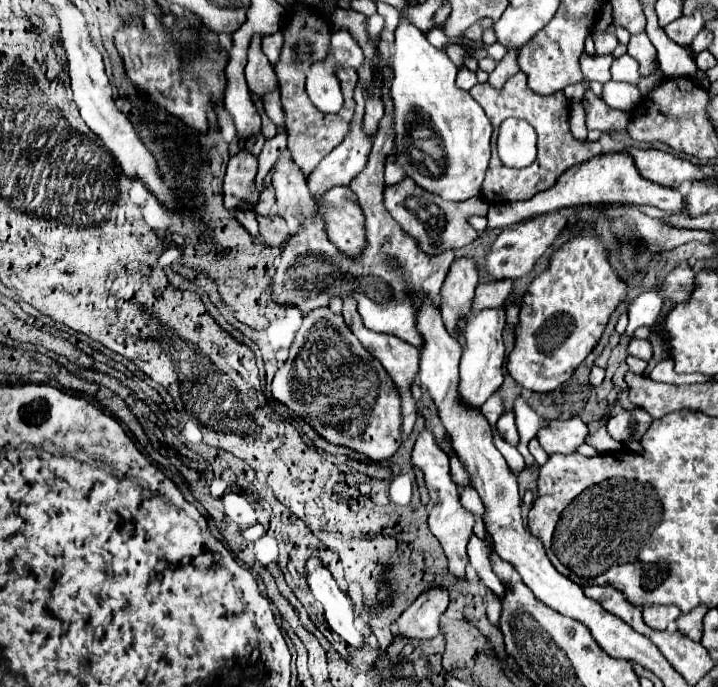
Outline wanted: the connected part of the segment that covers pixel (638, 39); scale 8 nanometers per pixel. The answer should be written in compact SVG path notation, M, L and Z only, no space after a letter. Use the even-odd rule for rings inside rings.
M647 32L631 36L631 40L627 44L627 54L633 56L639 62L643 76L653 72L653 64L655 64L657 52L655 52L655 46L651 44L651 40L647 38Z

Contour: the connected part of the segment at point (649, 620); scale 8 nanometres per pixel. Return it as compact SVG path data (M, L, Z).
M645 606L643 618L647 626L653 626L653 630L665 630L675 618L681 616L681 610L677 606Z

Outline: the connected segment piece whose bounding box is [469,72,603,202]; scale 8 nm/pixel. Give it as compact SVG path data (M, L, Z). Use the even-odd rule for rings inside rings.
M517 72L511 76L501 88L491 86L489 82L475 84L469 94L473 94L473 100L485 110L487 118L495 126L495 134L491 140L491 162L487 168L487 176L483 180L483 198L487 202L517 202L517 200L531 200L535 194L549 190L557 178L573 164L579 164L583 160L589 160L595 154L601 154L603 148L599 142L577 142L571 132L569 132L569 110L567 110L567 100L563 98L561 92L551 94L551 96L539 96L527 88L525 74ZM505 118L521 118L527 120L535 134L537 134L537 160L523 170L515 168L505 168L503 162L497 155L497 126Z

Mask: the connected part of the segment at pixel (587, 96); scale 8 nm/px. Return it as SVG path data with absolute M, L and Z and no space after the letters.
M585 90L581 96L581 106L585 110L585 124L587 130L599 130L605 132L611 128L627 128L627 112L625 110L613 110L605 104L601 104L599 96L595 96L591 90Z

